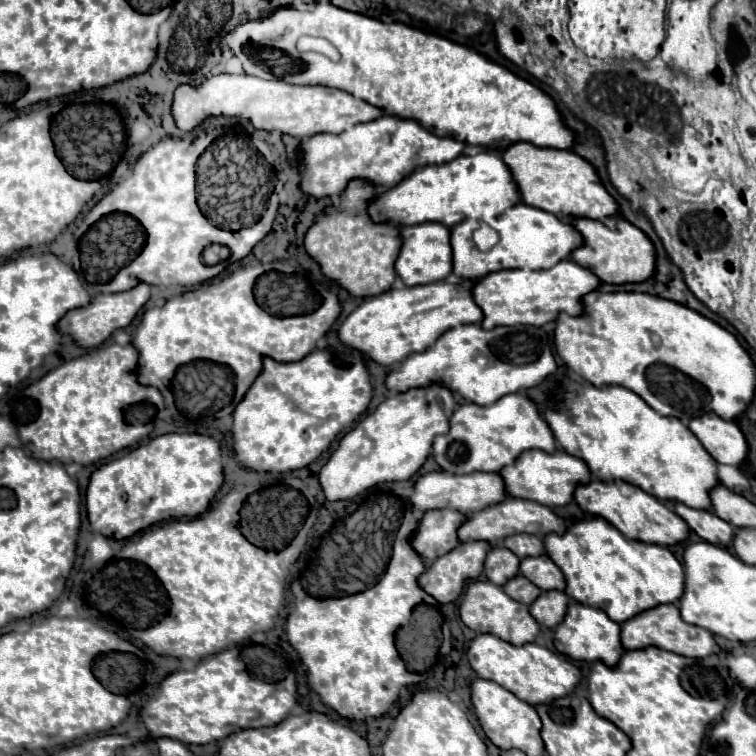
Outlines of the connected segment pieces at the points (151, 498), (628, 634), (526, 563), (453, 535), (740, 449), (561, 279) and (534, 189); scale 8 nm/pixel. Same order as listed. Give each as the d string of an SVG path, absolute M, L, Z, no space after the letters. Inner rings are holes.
M166 433L92 473L86 491L88 521L92 531L104 537L128 539L162 519L200 515L208 509L222 483L222 451L214 437Z
M658 605L654 609L642 611L630 621L622 623L622 645L624 649L644 649L644 647L660 647L664 651L672 651L682 657L694 657L694 659L704 659L714 653L720 653L720 647L714 639L714 635L702 627L690 625L680 617L680 611L676 605Z
M548 555L522 559L520 561L520 573L526 579L530 579L536 587L540 587L542 591L548 591L548 589L564 591L566 589L566 581L564 581L562 571L558 569L558 565Z
M430 509L422 515L418 533L412 539L414 549L430 565L434 559L446 555L460 545L458 527L466 521L466 515L454 509Z
M706 413L692 419L688 427L718 463L740 465L746 459L746 437L734 421Z
M564 259L550 269L510 269L496 271L480 279L474 287L476 305L484 311L482 327L492 329L500 326L534 325L542 327L558 319L558 313L566 311L568 315L582 315L582 295L596 291L600 279L586 267Z
M512 143L504 151L504 161L510 167L518 187L522 201L526 205L538 207L552 215L562 215L568 219L606 219L618 215L620 207L614 197L602 185L596 169L576 155L574 151L556 151L556 149L542 149L530 143Z

